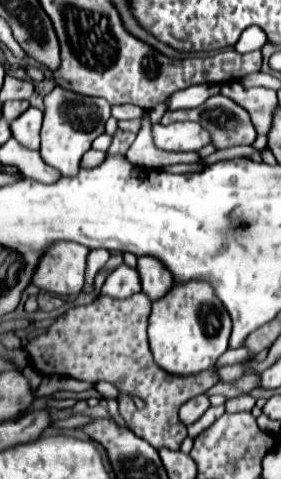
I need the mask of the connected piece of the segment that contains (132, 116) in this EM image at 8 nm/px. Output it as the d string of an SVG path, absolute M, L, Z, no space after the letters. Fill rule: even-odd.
M123 104L123 106L113 106L113 108L111 108L111 116L113 116L113 118L117 118L118 121L141 120L141 126L144 112L145 110L143 110L143 108L139 108L139 106L133 106L133 104Z

